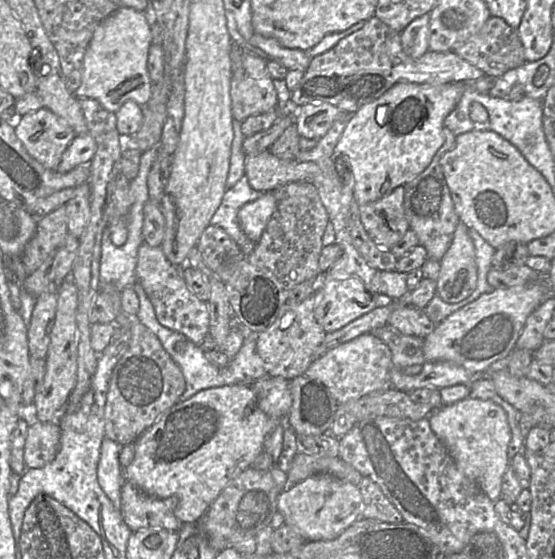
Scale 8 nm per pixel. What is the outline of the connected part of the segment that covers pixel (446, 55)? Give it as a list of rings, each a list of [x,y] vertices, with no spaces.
[[[373,16],[365,22],[361,29],[341,39],[332,49],[313,57],[301,81],[291,91],[290,99],[292,105],[329,103],[340,111],[354,114],[363,105],[378,99],[399,82],[440,85],[452,82],[474,82],[484,76],[485,74],[480,69],[466,62],[453,51],[433,52],[429,50],[418,59],[409,57],[402,48],[401,34],[392,30],[376,16]]]

